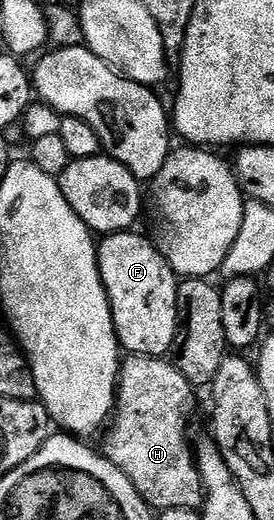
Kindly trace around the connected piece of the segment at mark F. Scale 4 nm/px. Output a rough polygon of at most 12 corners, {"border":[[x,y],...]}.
{"border":[[135,229],[98,240],[120,348],[163,357],[179,283]]}

